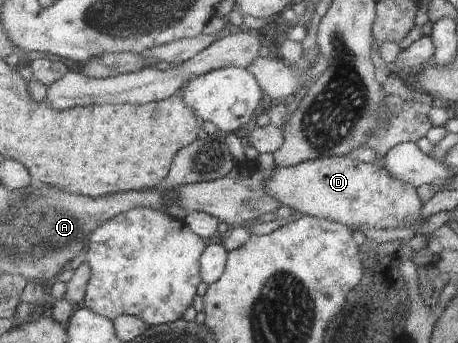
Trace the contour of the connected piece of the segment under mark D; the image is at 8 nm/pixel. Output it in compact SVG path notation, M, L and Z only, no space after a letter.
M327 157L309 161L291 167L273 168L271 179L265 183L265 191L271 193L283 206L292 207L294 210L305 213L305 216L321 217L335 223L341 223L353 230L356 227L369 227L369 229L399 229L409 225L419 225L421 201L415 193L415 188L409 183L401 183L399 179L391 177L383 166L376 162L361 163L352 157Z

